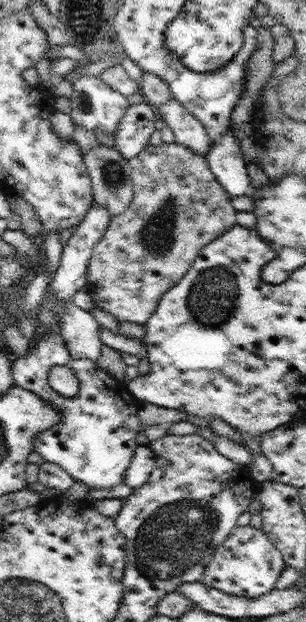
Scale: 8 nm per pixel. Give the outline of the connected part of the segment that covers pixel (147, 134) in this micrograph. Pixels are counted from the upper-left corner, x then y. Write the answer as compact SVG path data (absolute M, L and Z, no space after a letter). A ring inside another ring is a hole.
M146 102L131 104L115 130L113 147L130 160L150 145L151 132L155 130L158 112Z

